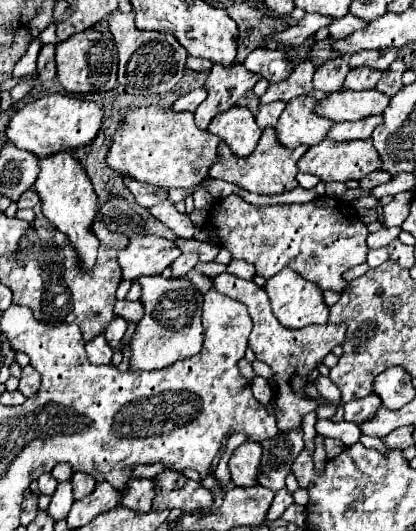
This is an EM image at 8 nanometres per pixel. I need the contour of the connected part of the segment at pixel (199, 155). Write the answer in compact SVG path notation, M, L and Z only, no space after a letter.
M140 107L126 113L124 125L116 131L114 143L108 151L108 165L122 175L130 175L138 181L146 181L158 187L194 187L208 169L216 163L220 139L208 131L200 131L192 113L172 113L160 107Z

